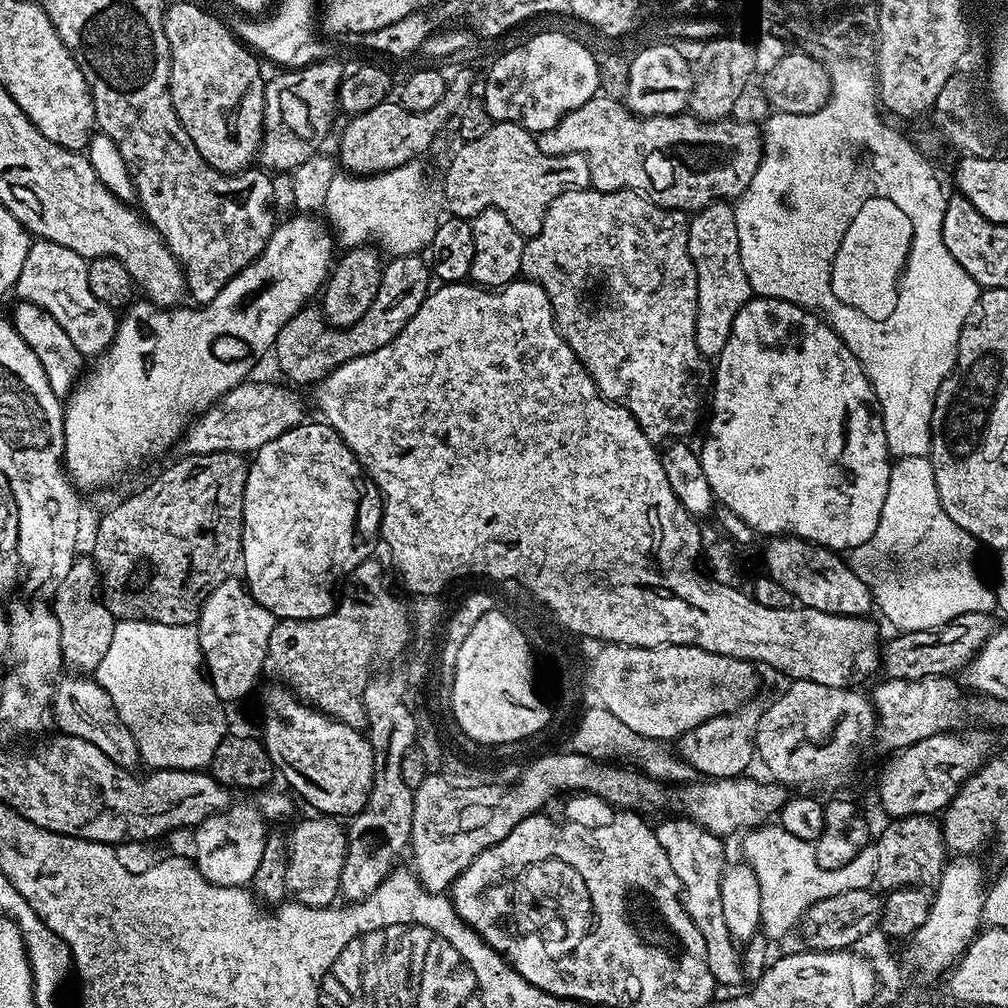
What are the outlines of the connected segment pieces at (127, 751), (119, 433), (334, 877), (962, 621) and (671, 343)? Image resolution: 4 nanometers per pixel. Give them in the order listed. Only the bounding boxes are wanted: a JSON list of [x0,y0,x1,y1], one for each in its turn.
[[50,674,141,769],[63,214,334,489],[286,814,348,908],[880,612,998,680],[521,188,710,442]]

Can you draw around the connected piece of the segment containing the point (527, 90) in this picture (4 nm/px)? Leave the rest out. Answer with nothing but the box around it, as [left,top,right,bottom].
[482,32,600,134]

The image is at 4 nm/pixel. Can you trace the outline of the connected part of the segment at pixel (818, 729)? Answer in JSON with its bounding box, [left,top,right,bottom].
[755,680,873,782]

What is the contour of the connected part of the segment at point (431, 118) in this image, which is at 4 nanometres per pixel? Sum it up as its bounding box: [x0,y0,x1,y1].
[339,72,471,176]

